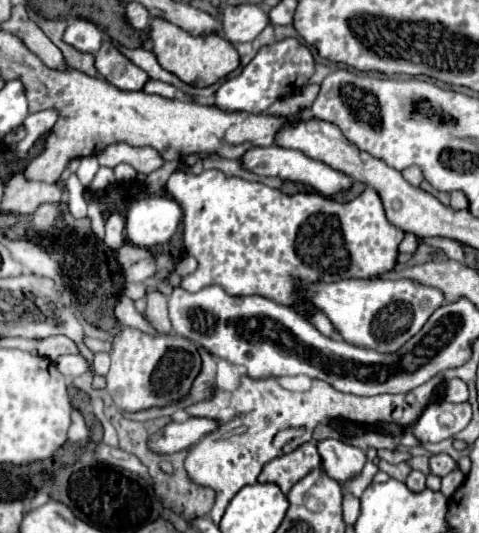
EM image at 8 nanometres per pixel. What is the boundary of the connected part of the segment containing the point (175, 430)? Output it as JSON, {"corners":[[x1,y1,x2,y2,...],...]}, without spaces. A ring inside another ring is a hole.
{"corners":[[190,417,186,421,172,421,162,429,152,435,150,439,150,449,156,453,176,453,182,449,192,447,198,443,204,435,216,431,218,421,208,419,208,417]]}

